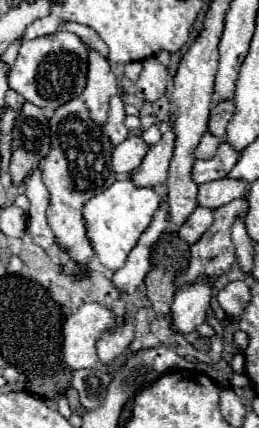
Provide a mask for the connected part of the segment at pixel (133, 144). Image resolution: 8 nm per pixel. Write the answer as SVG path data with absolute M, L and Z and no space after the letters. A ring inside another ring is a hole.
M129 136L113 148L113 168L117 174L133 174L149 152L149 144L141 136Z

